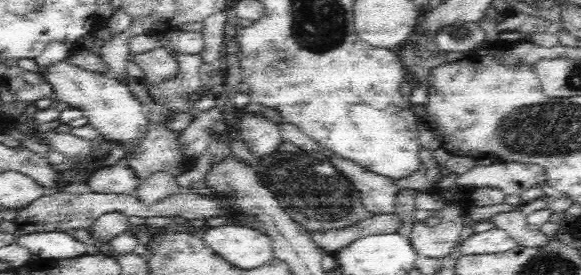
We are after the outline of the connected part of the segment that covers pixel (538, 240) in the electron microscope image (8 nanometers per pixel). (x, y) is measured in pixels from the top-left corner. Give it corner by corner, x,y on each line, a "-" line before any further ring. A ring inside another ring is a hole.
546,197
535,199
532,203
520,206
518,211
511,213
497,213
489,221
498,229
503,229
513,240
522,247
542,247
547,244
548,237
542,231
529,228
527,217
535,211
544,209

